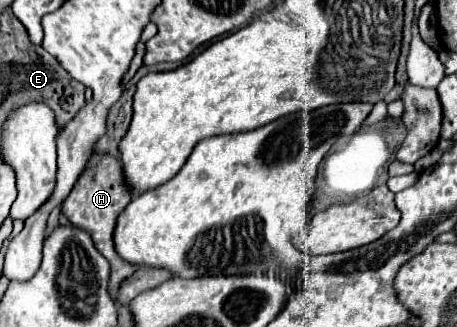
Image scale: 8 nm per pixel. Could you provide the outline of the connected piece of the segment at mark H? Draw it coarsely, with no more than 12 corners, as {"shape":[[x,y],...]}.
{"shape":[[93,154],[61,212],[89,230],[115,286],[135,272],[113,248],[131,202],[119,160]]}

